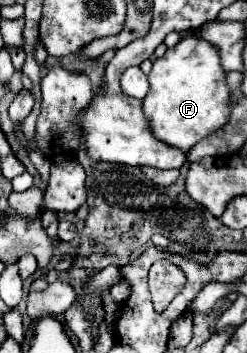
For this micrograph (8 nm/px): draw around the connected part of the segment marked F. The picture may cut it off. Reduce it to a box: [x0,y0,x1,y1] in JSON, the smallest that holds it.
[143,37,231,151]

